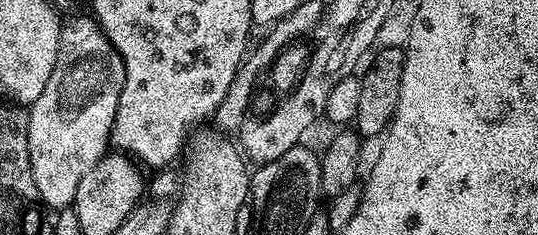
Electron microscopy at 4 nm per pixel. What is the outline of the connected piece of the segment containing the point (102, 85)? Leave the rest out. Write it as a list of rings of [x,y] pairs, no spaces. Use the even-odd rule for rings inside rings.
[[[86,16],[86,18],[77,18],[74,22],[66,21],[61,27],[55,68],[47,79],[47,85],[43,88],[39,100],[35,100],[28,107],[27,140],[31,176],[35,180],[35,188],[39,188],[42,203],[50,211],[56,212],[72,207],[75,192],[79,188],[79,180],[83,180],[83,176],[87,176],[87,172],[91,172],[91,168],[95,168],[98,160],[104,158],[110,149],[115,112],[124,83],[125,65],[98,26],[96,18]]]

